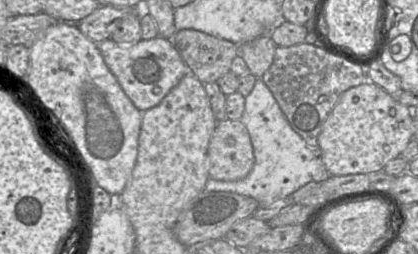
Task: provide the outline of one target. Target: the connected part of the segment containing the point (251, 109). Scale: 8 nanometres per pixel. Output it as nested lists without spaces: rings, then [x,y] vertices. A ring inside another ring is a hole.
[[[260,78],[256,79],[252,91],[245,97],[245,109],[240,121],[246,127],[252,143],[254,166],[251,172],[235,181],[209,178],[204,191],[223,191],[252,197],[258,201],[259,207],[268,207],[279,199],[287,199],[313,181],[311,161],[314,151],[293,130],[272,92]]]

